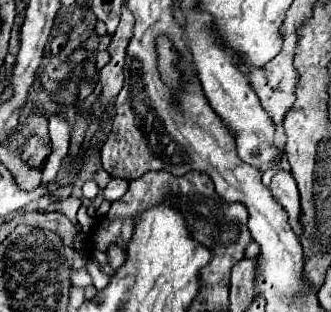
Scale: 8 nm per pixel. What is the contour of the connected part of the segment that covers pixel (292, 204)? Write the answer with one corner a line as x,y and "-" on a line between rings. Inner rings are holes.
284,167
284,169
278,169
278,173
272,177
272,183
268,185
268,189
272,191
274,199
286,209
288,217
290,217
290,225
294,229
294,233
298,235
298,239
302,237
302,221
300,221
300,213
302,213
302,207
300,207
300,193
298,193
298,187
296,187
296,181
292,179
292,173

